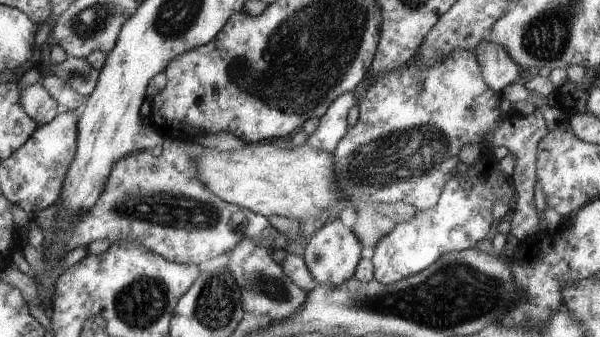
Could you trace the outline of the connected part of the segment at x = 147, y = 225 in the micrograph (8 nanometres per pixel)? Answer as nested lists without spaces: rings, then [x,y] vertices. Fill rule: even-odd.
[[[165,136],[160,155],[141,151],[123,158],[110,173],[100,200],[65,235],[56,227],[56,204],[36,212],[32,220],[43,232],[43,250],[57,239],[64,240],[66,254],[101,238],[109,238],[111,243],[129,239],[170,261],[199,265],[232,251],[243,238],[284,249],[289,242],[288,237],[274,229],[268,217],[228,203],[202,183],[196,171],[196,161],[205,149],[197,141],[183,142]]]

